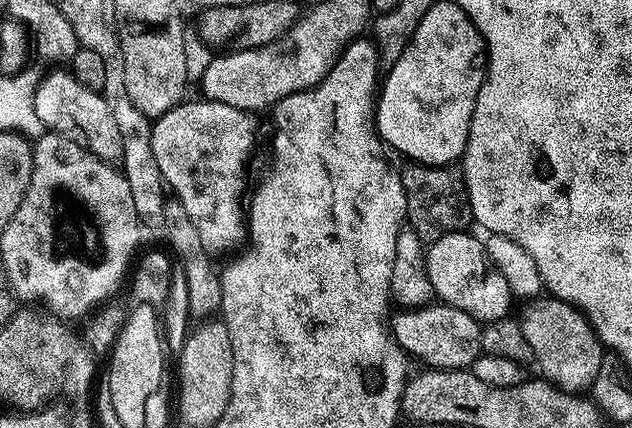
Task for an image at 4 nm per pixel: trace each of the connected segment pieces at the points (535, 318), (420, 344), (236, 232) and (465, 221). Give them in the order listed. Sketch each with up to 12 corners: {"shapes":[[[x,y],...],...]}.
{"shapes":[[[548,308],[522,316],[539,375],[584,394],[606,349],[581,312],[552,332]],[[443,302],[400,310],[390,331],[428,368],[467,369],[481,321]],[[207,98],[154,120],[154,162],[214,258],[249,239],[257,117]],[[459,167],[399,169],[406,220],[431,242],[473,223]]]}

